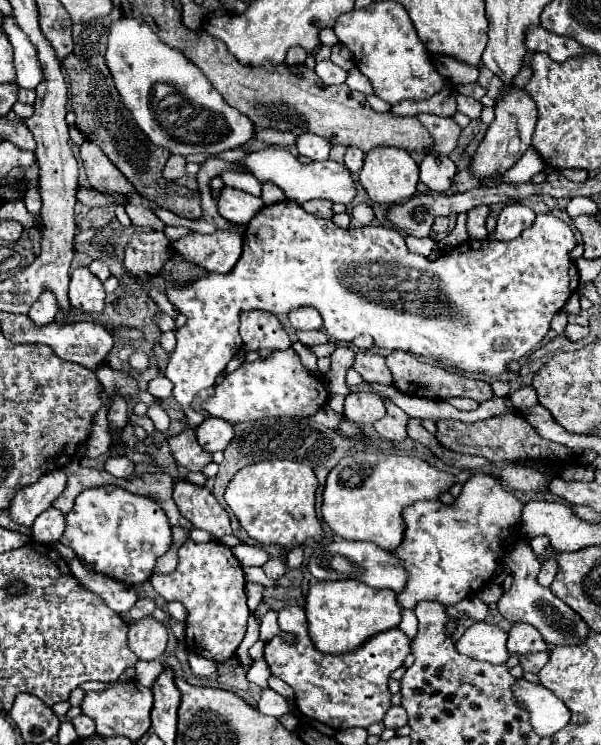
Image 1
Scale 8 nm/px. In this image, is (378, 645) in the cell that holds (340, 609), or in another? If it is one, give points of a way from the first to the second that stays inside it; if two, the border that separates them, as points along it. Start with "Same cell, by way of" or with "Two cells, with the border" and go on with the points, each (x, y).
Two cells, with the border (331, 655), (345, 655), (346, 652), (351, 652), (361, 647), (367, 639), (377, 635), (378, 632), (399, 627)

